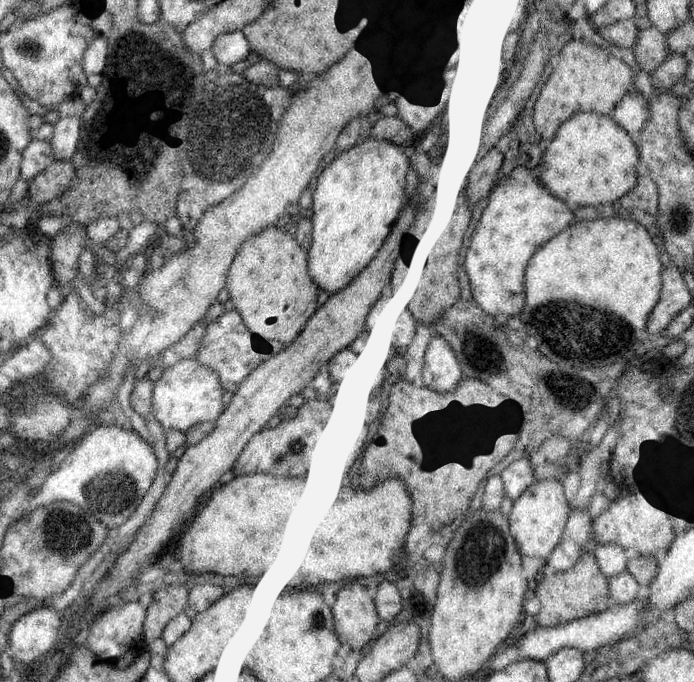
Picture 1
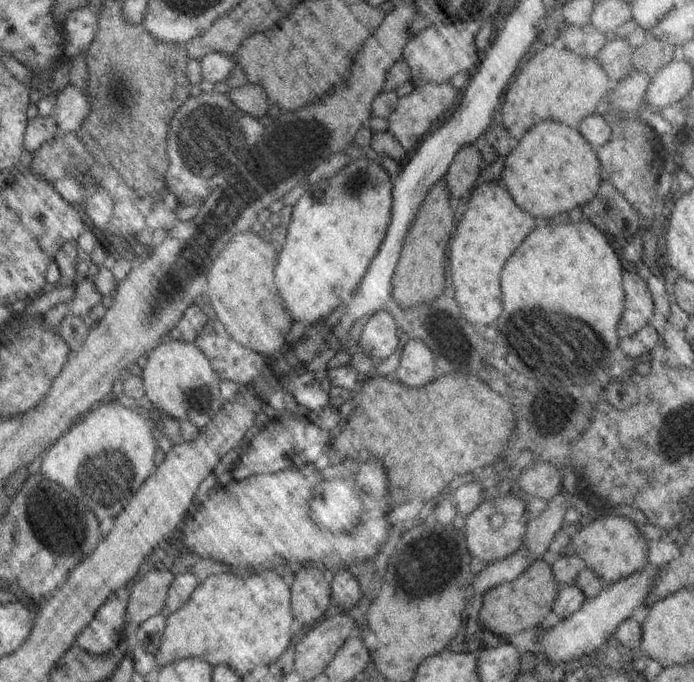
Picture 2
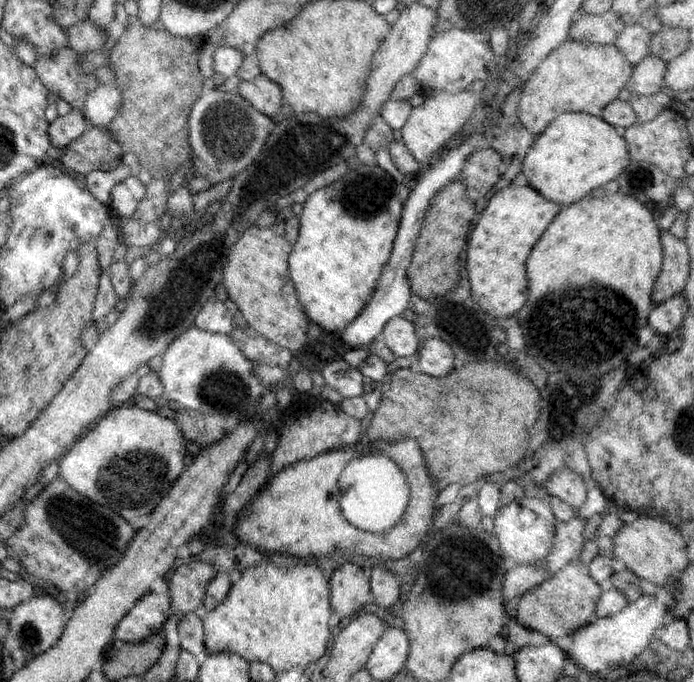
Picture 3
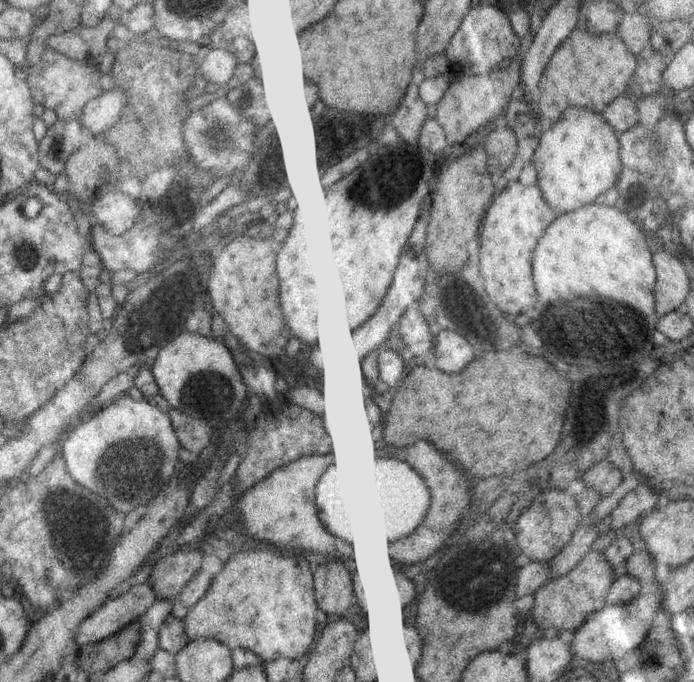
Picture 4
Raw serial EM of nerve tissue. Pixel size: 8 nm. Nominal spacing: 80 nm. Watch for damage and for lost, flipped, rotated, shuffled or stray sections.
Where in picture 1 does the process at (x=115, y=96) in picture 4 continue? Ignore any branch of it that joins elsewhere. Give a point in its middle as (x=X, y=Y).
(x=64, y=139)

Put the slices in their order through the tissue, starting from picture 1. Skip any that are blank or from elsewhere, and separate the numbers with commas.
1, 2, 3, 4

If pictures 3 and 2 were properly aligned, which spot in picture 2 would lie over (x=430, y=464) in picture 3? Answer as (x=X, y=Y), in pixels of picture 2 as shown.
(x=399, y=476)

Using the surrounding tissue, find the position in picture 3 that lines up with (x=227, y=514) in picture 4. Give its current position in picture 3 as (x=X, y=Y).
(x=245, y=516)

